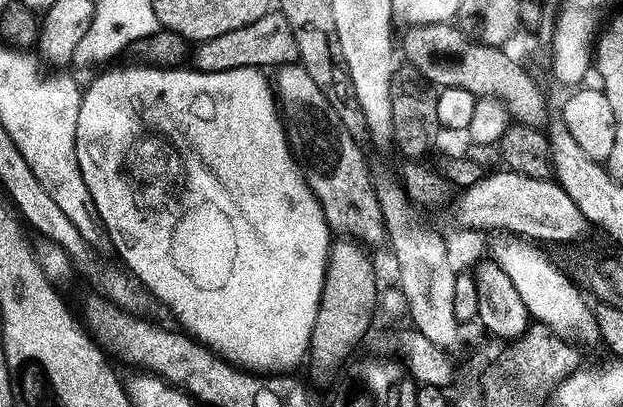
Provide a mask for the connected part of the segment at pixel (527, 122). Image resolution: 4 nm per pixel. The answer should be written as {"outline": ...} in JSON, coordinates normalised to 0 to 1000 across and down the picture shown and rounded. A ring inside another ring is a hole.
{"outline":[[[729,57],[668,59],[655,66],[648,79],[640,118],[657,160],[673,187],[674,182],[701,216],[727,216],[750,221],[764,241],[798,238],[814,265],[815,287],[830,305],[856,312],[856,317],[876,317],[884,300],[878,246],[859,201],[857,192],[820,138],[812,120],[799,113],[778,111],[759,96],[742,66],[730,66]]]}

